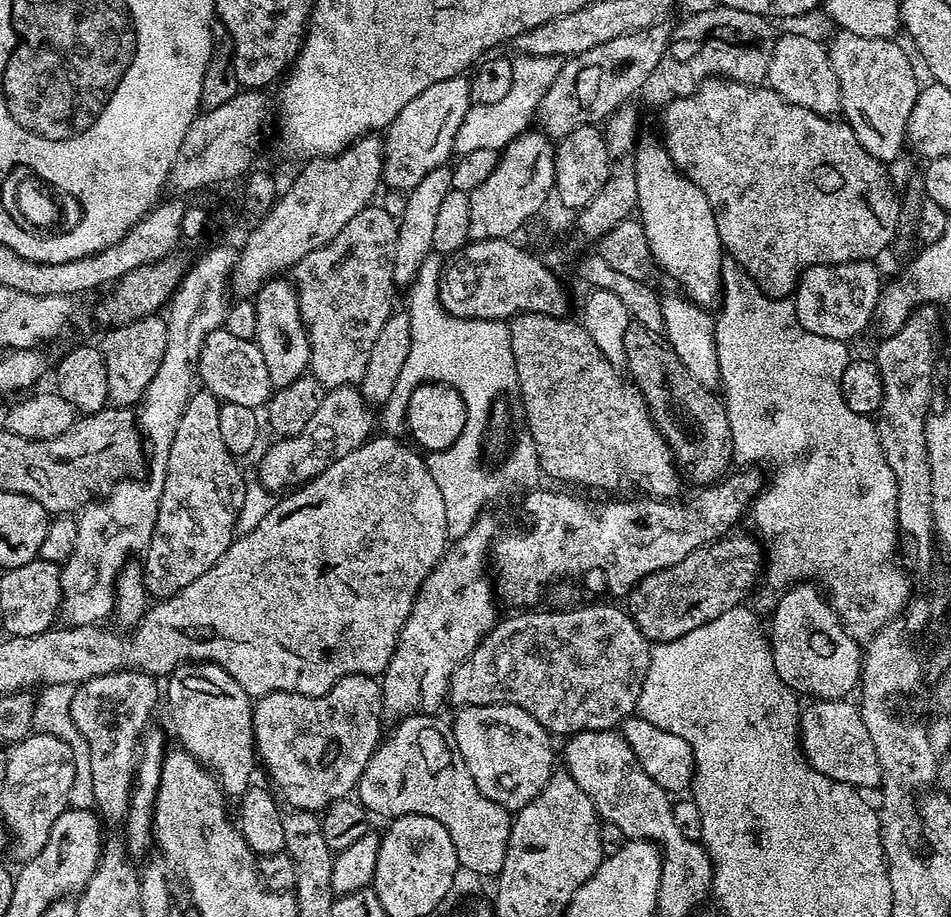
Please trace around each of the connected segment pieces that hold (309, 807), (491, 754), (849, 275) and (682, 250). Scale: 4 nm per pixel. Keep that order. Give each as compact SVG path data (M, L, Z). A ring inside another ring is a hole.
M347 676L336 683L329 692L321 696L303 696L302 694L294 694L293 692L271 692L270 694L259 697L252 709L252 738L255 751L258 753L258 756L260 752L261 758L264 759L264 768L268 771L269 778L276 783L277 789L275 788L275 791L279 793L282 800L282 795L284 795L285 801L283 800L283 803L293 808L301 808L307 812L319 813L321 810L327 808L329 804L333 804L335 800L351 797L355 793L356 786L362 778L362 770L366 770L366 762L370 762L376 745L382 739L380 722L382 723L384 719L381 681L370 676Z
M491 704L490 706L466 706L455 713L456 721L451 721L450 731L456 739L458 750L464 756L466 767L473 775L478 791L486 798L492 799L507 808L512 814L520 811L526 802L530 802L546 786L548 779L552 777L554 765L552 765L553 737L542 725L526 710L509 704Z
M872 262L858 264L819 264L807 268L796 284L794 303L798 322L810 334L822 334L822 338L834 338L845 342L873 323L876 304L880 301L882 283L877 265Z
M659 139L639 141L635 173L638 186L636 212L644 227L655 267L661 268L693 304L711 309L722 296L726 253L720 245L714 210L706 194L677 170Z

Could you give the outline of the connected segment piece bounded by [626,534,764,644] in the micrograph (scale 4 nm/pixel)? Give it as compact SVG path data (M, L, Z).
M732 534L723 540L713 541L696 548L681 562L647 575L632 588L626 598L626 610L647 639L654 644L676 641L691 630L696 630L706 622L713 621L724 612L743 605L759 583L758 574L764 568L763 547L748 536Z

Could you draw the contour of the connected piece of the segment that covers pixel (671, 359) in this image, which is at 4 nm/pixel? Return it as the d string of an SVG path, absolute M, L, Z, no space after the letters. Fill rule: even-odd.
M630 322L626 326L626 338L622 338L622 346L624 347L626 372L627 368L629 372L627 375L631 383L635 384L642 394L648 407L648 413L652 416L652 421L656 423L656 429L670 446L672 458L682 469L683 475L687 479L689 476L696 486L715 484L729 471L728 463L733 463L734 460L730 422L721 397L713 389L694 382L694 378L690 378L690 370L682 366L678 354L674 354L657 333L646 330L646 326Z

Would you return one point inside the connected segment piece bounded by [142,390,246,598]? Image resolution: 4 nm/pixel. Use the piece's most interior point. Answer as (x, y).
(203, 492)

